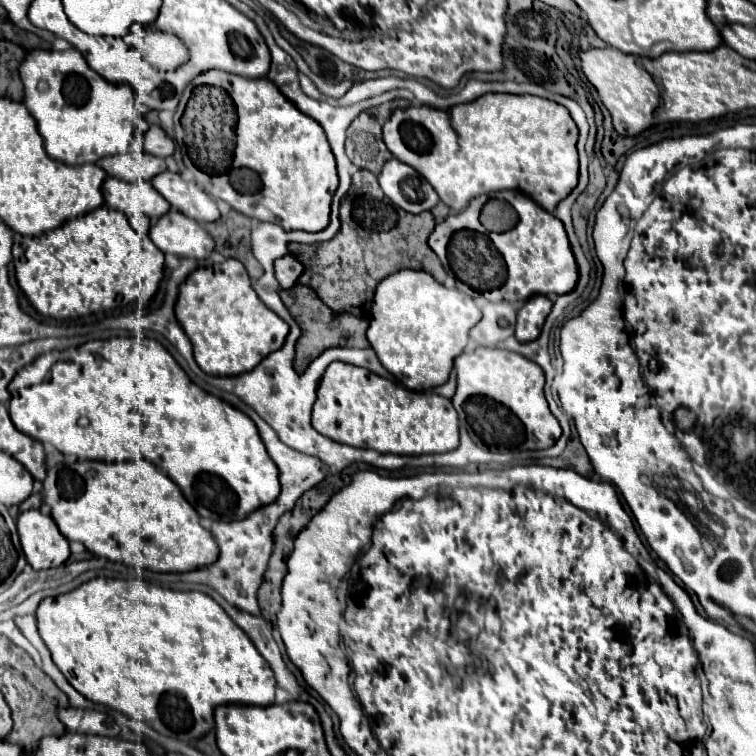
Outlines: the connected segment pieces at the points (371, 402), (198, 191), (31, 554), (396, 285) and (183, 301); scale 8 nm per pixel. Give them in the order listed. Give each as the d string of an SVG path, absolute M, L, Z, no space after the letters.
M332 362L318 386L318 400L312 408L312 426L320 434L328 436L334 442L356 446L356 448L370 448L382 454L444 454L458 448L458 416L448 398L438 394L426 392L410 392L366 368L346 364L346 362Z
M162 172L154 176L152 186L182 214L198 220L198 222L212 222L220 218L218 206L210 194L206 194L196 182L186 182L180 174Z
M28 510L18 516L16 524L24 556L34 570L56 568L68 560L68 540L60 534L52 516Z
M398 270L386 276L374 294L368 340L382 366L410 390L430 390L444 384L454 358L464 352L470 328L482 312L470 296L446 288L428 272Z
M234 258L190 272L180 284L174 314L194 346L196 364L214 376L252 370L266 354L278 350L288 334L288 324L264 306L252 288L246 268Z

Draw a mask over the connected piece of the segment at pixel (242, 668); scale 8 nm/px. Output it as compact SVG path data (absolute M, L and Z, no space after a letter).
M94 578L84 584L80 584L76 590L60 594L56 598L44 598L36 610L36 622L38 632L48 650L52 652L54 664L60 668L60 672L66 676L66 680L88 700L110 706L134 720L146 722L156 732L178 738L184 742L202 738L208 730L214 728L214 708L220 704L252 704L252 706L270 706L274 702L274 674L270 672L270 666L262 656L258 656L258 650L250 642L250 638L214 604L214 600L202 592L176 592L176 590L164 590L160 586L148 584L144 580L114 580L114 578Z

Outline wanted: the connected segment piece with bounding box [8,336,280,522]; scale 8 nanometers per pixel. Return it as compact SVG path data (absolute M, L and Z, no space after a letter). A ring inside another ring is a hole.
M154 338L90 340L76 348L38 356L16 372L14 384L10 384L8 412L20 432L56 446L62 454L108 464L136 460L156 464L180 486L184 498L202 518L220 522L242 520L258 506L274 502L280 494L278 468L268 456L256 424L238 408L196 386ZM80 418L88 418L88 424L82 426Z

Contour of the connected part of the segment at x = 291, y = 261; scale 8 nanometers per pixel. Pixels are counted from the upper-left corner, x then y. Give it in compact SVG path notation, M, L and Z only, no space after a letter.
M286 254L274 262L274 274L282 288L292 288L302 274L302 264L292 254Z

